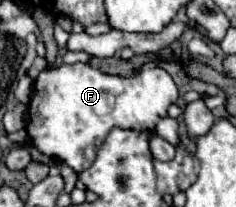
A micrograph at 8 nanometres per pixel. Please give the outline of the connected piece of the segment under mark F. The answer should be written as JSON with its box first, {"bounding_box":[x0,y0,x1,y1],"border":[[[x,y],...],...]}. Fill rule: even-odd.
{"bounding_box":[26,63,176,173],"border":[[[86,63],[60,65],[38,75],[28,107],[26,131],[40,153],[80,173],[92,165],[94,147],[112,127],[154,129],[176,99],[176,83],[162,67],[140,69],[130,77],[118,77],[102,73]]]}

